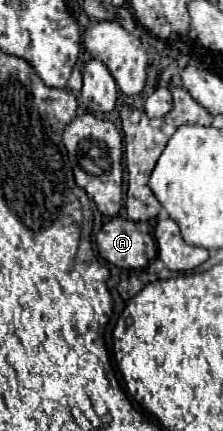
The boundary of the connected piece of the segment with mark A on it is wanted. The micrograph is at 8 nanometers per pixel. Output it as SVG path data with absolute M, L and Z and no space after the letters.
M112 217L104 223L96 235L96 245L108 263L122 269L144 269L158 255L156 241L124 217Z

